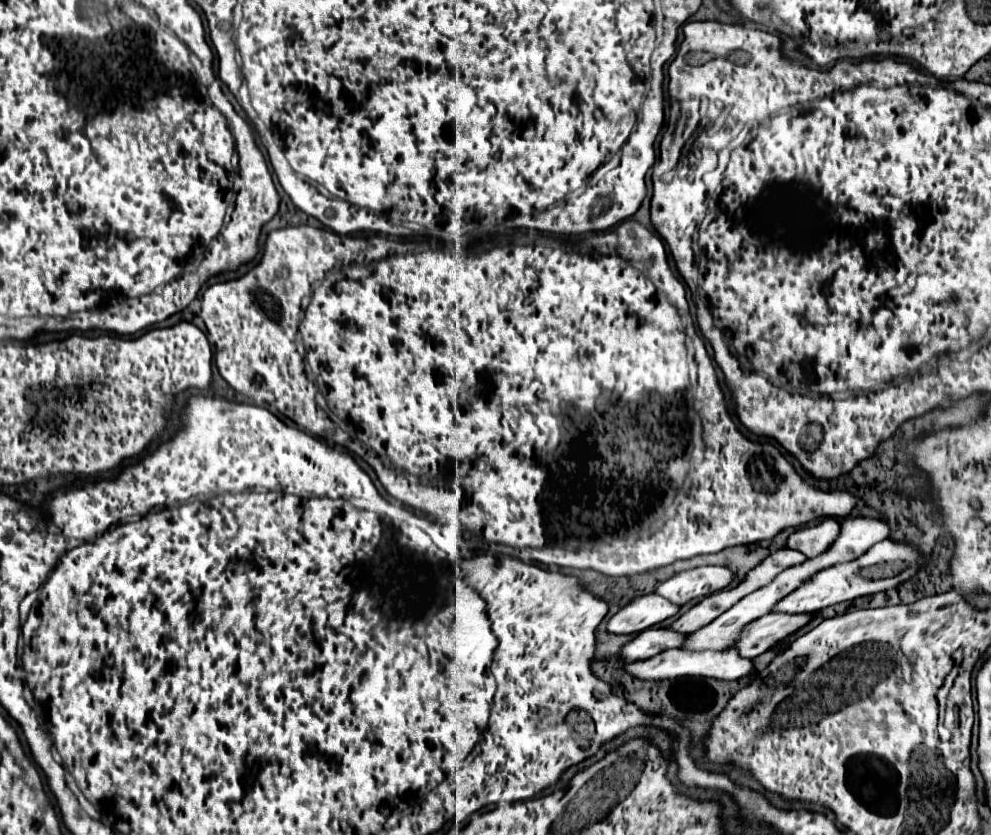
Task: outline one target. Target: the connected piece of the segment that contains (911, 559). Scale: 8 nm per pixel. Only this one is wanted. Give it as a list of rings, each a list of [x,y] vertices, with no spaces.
[[[885,539],[881,543],[875,543],[867,553],[863,553],[861,557],[857,557],[853,561],[837,563],[833,567],[817,571],[815,575],[805,579],[795,591],[785,595],[771,609],[771,613],[815,613],[823,607],[829,607],[829,605],[835,605],[835,603],[841,603],[841,601],[857,599],[857,597],[863,597],[863,595],[873,595],[873,593],[879,593],[879,591],[887,591],[887,589],[897,587],[899,583],[907,581],[911,575],[915,575],[915,571],[923,563],[925,563],[923,557],[917,551],[911,551],[911,547]]]

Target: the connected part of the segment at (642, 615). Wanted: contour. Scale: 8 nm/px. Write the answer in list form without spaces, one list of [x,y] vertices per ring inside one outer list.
[[[657,593],[639,595],[635,599],[631,599],[625,607],[621,607],[609,619],[607,631],[611,631],[611,633],[625,633],[625,635],[641,633],[643,629],[673,617],[677,611],[679,611],[677,605],[673,605],[671,601],[663,599]]]

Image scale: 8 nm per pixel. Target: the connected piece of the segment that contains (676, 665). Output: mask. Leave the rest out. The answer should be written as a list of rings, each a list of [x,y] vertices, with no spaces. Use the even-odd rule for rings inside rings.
[[[669,649],[669,651],[663,651],[655,657],[651,657],[651,659],[645,659],[645,661],[623,663],[621,669],[641,681],[663,681],[663,679],[677,679],[677,677],[715,677],[715,679],[733,681],[733,679],[747,675],[753,669],[753,661],[735,655],[735,651],[731,651],[731,649],[727,649],[727,651],[697,651],[697,653],[683,651],[683,649]]]

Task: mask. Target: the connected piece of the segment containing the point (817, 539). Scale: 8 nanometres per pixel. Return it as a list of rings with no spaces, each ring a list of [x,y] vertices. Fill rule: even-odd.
[[[825,517],[815,525],[795,529],[787,537],[787,547],[801,551],[805,557],[815,557],[819,555],[819,551],[825,551],[829,547],[835,535],[839,535],[839,521],[833,517]]]

